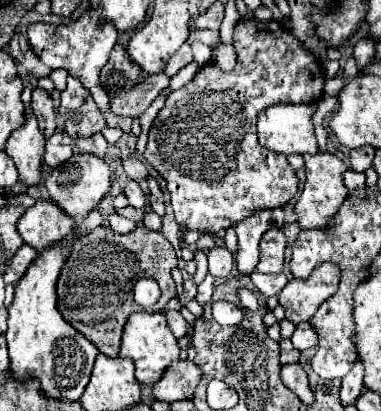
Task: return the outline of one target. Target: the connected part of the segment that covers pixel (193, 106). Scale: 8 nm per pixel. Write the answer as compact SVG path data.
M239 20L233 34L233 46L237 52L237 66L233 72L205 66L189 84L169 94L165 106L151 124L149 142L143 152L145 160L167 180L175 220L189 230L219 232L221 228L235 226L257 208L281 208L295 196L297 176L287 158L265 150L257 142L257 114L273 104L311 104L323 94L325 74L321 62L297 42L287 26L277 24L275 20Z

